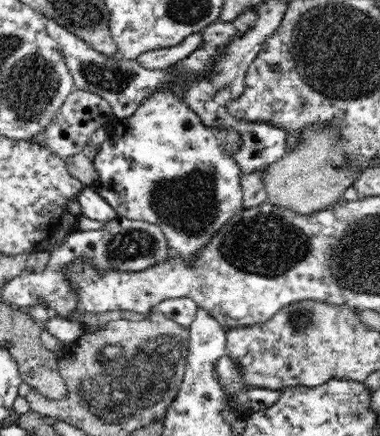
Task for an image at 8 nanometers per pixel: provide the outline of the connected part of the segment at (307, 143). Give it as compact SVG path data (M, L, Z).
M324 127L322 131L304 131L302 141L292 153L285 153L278 161L268 165L261 174L261 181L270 204L301 216L311 216L343 199L345 189L353 185L359 173L346 167L343 144L334 135L332 127Z

